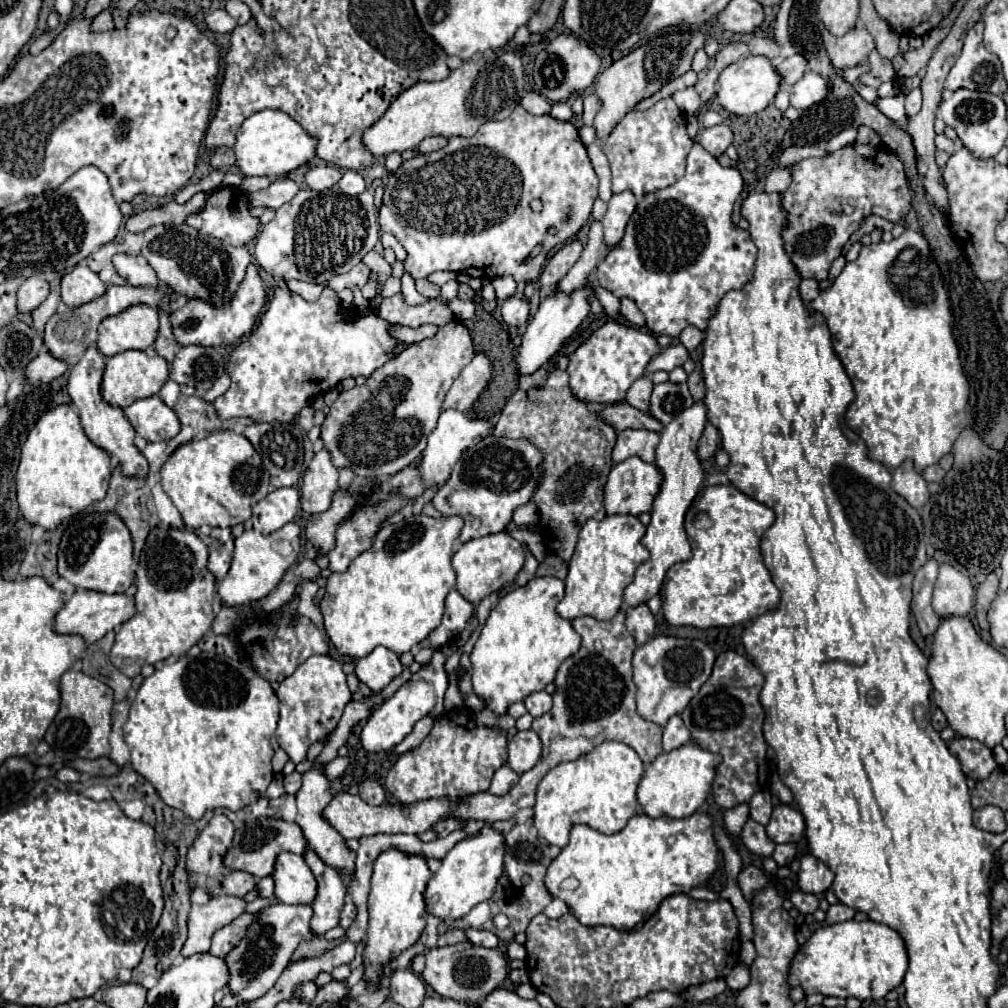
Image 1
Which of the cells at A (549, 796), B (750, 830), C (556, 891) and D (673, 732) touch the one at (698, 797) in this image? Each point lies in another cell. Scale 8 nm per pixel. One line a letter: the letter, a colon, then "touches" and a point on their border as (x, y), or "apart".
A: touches (637, 787)
B: apart
C: touches (668, 816)
D: touches (677, 747)

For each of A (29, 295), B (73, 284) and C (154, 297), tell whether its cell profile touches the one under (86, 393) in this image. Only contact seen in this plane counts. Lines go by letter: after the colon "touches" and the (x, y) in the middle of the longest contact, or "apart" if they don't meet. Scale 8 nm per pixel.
A: apart
B: apart
C: touches (88, 347)

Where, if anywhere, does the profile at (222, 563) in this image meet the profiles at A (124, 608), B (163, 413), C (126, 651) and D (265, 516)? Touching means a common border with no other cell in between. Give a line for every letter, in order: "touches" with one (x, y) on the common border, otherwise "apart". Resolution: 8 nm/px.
A: apart
B: apart
C: touches (209, 569)
D: apart

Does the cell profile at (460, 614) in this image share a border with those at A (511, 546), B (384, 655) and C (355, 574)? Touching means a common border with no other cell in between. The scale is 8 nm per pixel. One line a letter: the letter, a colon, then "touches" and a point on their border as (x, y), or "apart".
A: touches (464, 598)
B: apart
C: touches (442, 614)

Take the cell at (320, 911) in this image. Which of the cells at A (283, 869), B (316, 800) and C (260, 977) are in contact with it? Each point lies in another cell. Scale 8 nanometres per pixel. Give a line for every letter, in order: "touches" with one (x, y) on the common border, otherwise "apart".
A: touches (314, 877)
B: touches (325, 861)
C: touches (310, 920)

